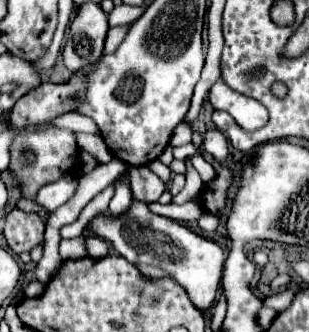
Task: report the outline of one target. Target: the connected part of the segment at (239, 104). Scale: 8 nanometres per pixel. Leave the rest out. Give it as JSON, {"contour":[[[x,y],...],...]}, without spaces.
{"contour":[[[215,83],[215,85],[209,91],[209,103],[213,105],[214,110],[227,111],[241,129],[257,131],[269,121],[269,113],[259,101],[245,97],[229,87],[223,89],[221,87],[223,83]]]}

